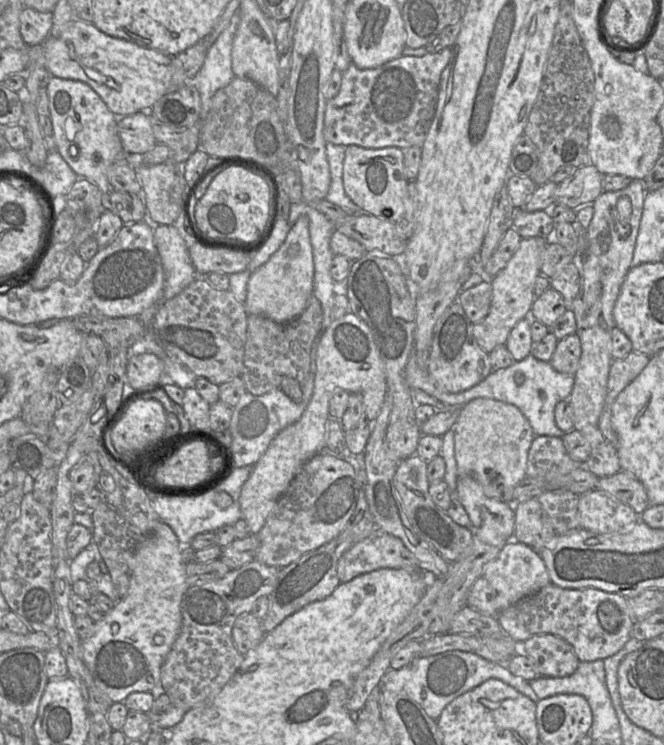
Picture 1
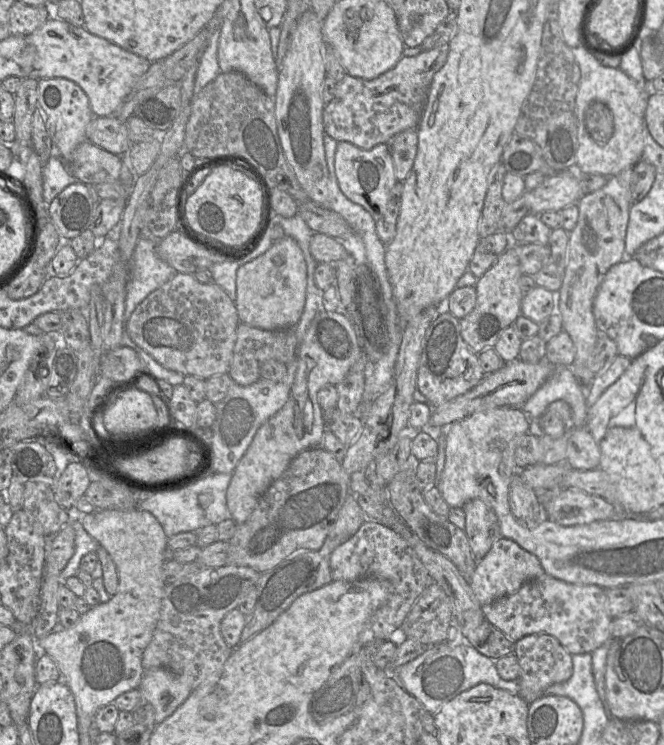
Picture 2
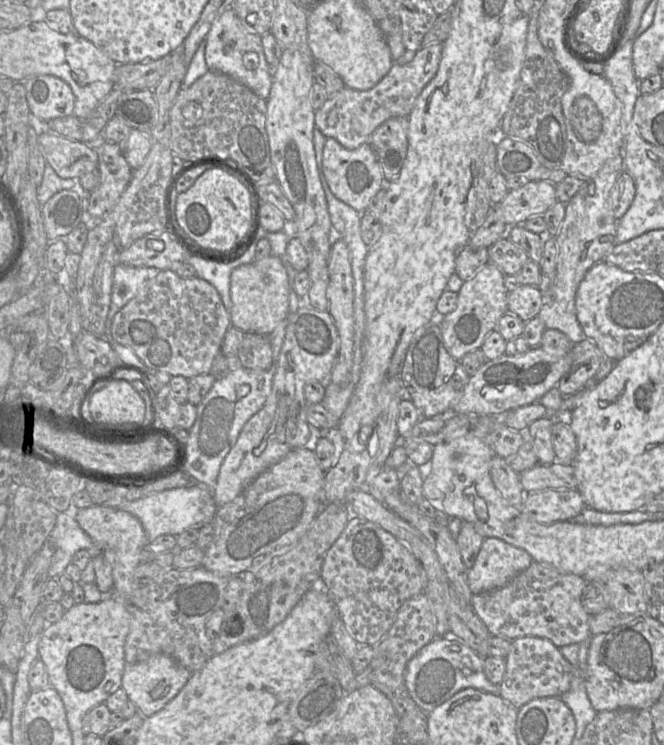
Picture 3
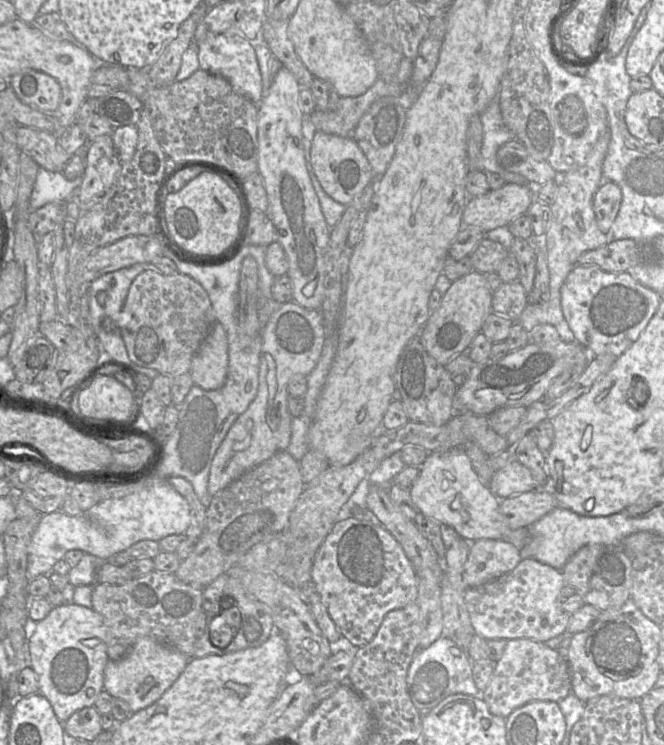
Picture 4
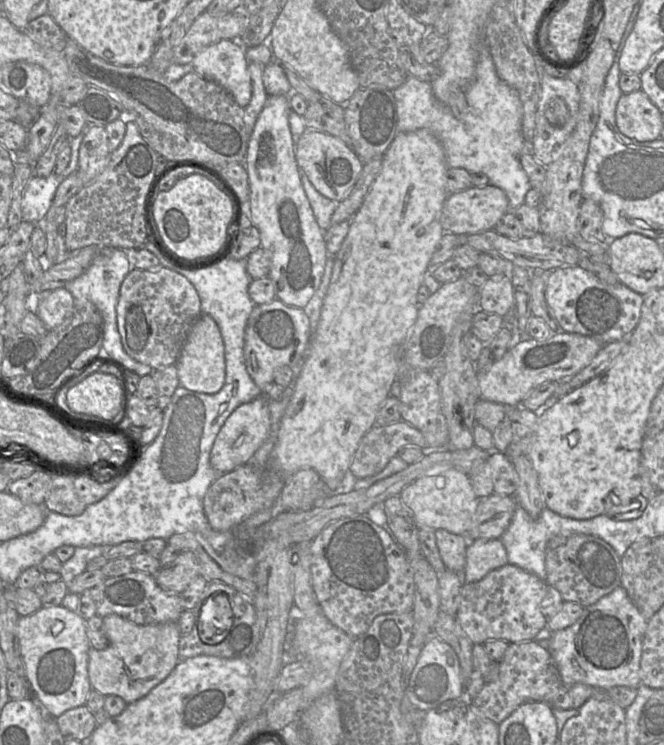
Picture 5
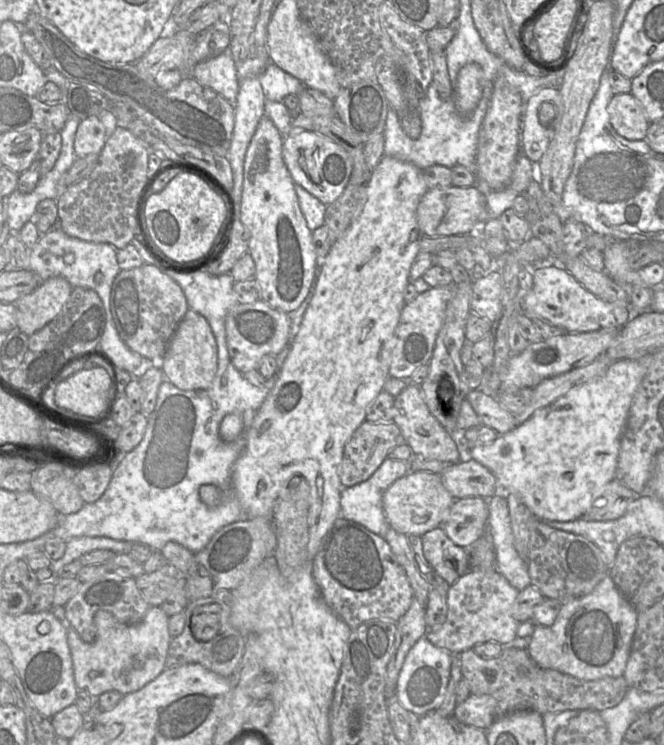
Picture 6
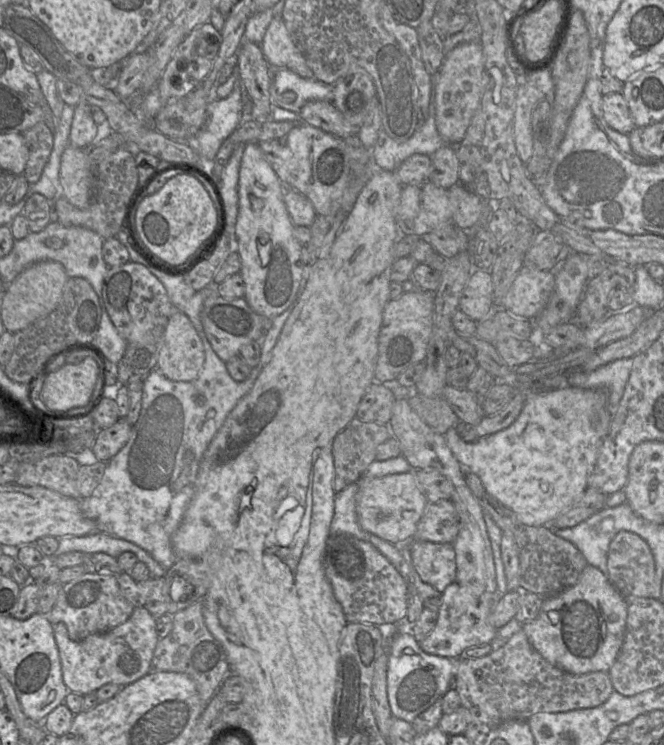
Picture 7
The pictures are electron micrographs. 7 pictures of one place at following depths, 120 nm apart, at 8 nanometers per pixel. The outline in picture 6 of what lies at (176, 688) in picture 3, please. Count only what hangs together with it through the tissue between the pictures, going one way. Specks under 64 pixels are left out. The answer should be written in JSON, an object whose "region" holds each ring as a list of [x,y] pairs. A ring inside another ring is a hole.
{"region":[[[151,606],[136,624],[121,623],[110,612],[98,611],[94,617],[97,636],[92,643],[84,642],[71,626],[66,625],[78,691],[85,691],[94,697],[112,690],[126,695],[140,690],[158,677],[166,669],[165,661],[172,639],[168,619],[160,606]]]}

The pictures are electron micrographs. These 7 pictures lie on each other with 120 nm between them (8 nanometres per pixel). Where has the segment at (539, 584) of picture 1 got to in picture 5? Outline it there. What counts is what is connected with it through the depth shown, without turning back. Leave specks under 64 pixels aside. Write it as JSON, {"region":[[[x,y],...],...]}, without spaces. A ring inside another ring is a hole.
{"region":[[[500,539],[472,540],[466,550],[463,582],[474,583],[488,573],[508,564],[507,553]]]}

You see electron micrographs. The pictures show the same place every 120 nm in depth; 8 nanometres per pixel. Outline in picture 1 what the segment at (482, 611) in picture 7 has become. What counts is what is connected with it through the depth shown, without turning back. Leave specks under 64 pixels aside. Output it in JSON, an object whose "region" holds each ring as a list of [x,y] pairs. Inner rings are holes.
{"region":[[[548,584],[539,591],[528,595],[496,616],[501,628],[516,642],[524,643],[529,638],[539,634],[552,634],[561,637],[569,643],[580,661],[604,660],[616,654],[631,638],[631,629],[636,620],[632,614],[628,599],[616,594],[595,588],[565,589]]]}

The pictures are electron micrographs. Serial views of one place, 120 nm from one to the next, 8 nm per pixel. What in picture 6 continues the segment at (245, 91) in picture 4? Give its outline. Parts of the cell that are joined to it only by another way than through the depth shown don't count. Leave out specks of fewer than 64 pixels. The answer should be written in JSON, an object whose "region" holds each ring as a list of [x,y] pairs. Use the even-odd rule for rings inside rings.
{"region":[[[228,51],[196,64],[192,77],[200,84],[215,90],[232,105],[235,104],[239,80],[236,64]]]}

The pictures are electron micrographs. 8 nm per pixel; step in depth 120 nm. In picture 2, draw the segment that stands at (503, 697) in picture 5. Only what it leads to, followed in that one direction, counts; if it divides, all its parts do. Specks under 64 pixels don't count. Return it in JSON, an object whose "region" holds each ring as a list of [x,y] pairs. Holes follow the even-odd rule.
{"region":[[[532,634],[519,639],[515,642],[514,654],[521,668],[518,695],[529,704],[544,695],[550,685],[565,682],[573,674],[572,655],[549,634]]]}

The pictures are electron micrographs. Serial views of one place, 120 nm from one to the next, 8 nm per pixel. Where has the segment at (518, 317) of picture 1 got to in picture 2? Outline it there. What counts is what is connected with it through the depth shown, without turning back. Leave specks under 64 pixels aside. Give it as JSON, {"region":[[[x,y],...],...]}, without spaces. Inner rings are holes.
{"region":[[[511,244],[496,263],[477,279],[474,285],[476,305],[467,316],[459,319],[461,336],[474,353],[493,348],[503,330],[513,325],[521,315],[521,301],[525,293],[520,285],[522,275],[515,244]]]}

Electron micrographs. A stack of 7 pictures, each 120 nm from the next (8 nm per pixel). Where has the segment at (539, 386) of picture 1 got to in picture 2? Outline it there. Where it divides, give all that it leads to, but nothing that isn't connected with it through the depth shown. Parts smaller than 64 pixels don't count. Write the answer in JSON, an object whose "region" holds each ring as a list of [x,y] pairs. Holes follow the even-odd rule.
{"region":[[[556,366],[551,376],[521,406],[529,420],[529,434],[544,436],[539,419],[546,412],[549,404],[564,400],[571,408],[572,422],[570,427],[584,427],[587,420],[587,391],[574,375],[571,368]]]}

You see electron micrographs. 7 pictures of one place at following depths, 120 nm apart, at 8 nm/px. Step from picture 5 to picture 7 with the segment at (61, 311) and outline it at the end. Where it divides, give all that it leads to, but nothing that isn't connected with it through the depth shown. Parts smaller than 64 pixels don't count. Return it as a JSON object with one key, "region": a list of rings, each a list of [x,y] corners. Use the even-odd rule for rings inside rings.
{"region":[[[45,260],[26,267],[9,285],[1,301],[1,320],[5,331],[18,332],[49,315],[58,306],[68,276],[59,262]]]}

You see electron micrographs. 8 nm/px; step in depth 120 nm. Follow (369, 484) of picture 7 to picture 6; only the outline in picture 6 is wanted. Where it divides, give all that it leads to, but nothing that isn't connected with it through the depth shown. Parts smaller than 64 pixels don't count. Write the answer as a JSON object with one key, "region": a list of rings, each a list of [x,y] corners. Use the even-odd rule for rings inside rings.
{"region":[[[423,471],[409,472],[396,480],[383,494],[383,509],[388,524],[407,536],[421,536],[439,528],[447,518],[455,498],[443,485],[441,475]]]}

